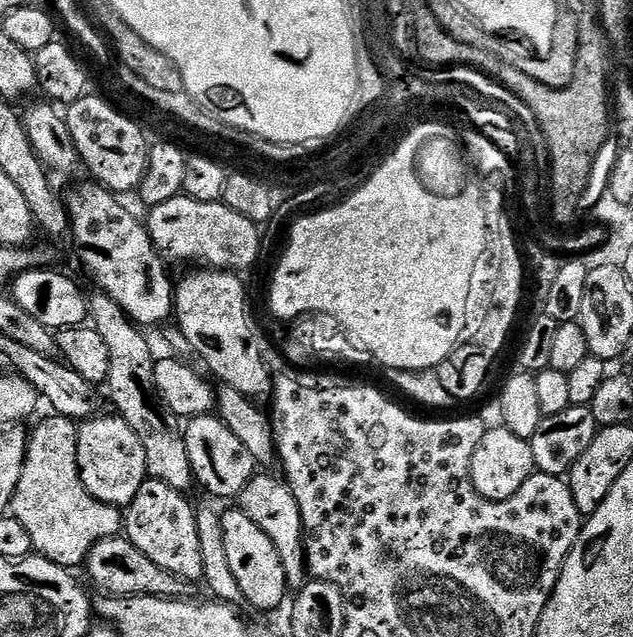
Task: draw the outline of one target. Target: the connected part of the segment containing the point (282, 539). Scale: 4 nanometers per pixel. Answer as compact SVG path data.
M255 474L248 482L248 486L244 486L244 490L236 497L238 503L236 508L237 511L248 514L248 518L252 518L252 522L256 522L256 526L260 526L260 530L264 530L268 538L272 538L272 546L276 546L280 562L284 566L286 583L291 589L297 590L308 579L306 553L302 547L300 508L289 486L275 476Z

